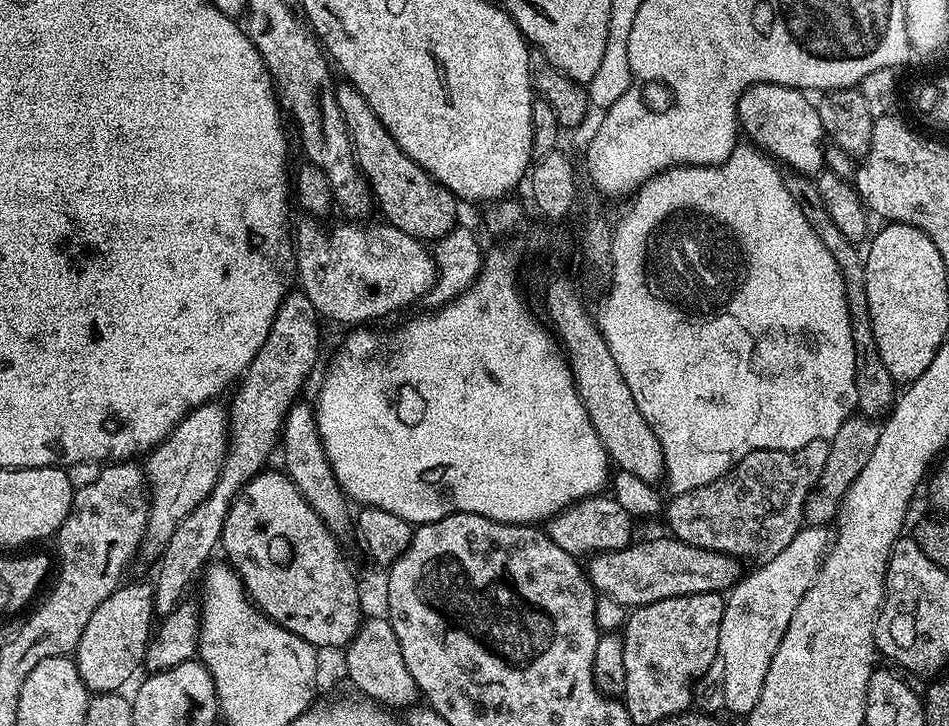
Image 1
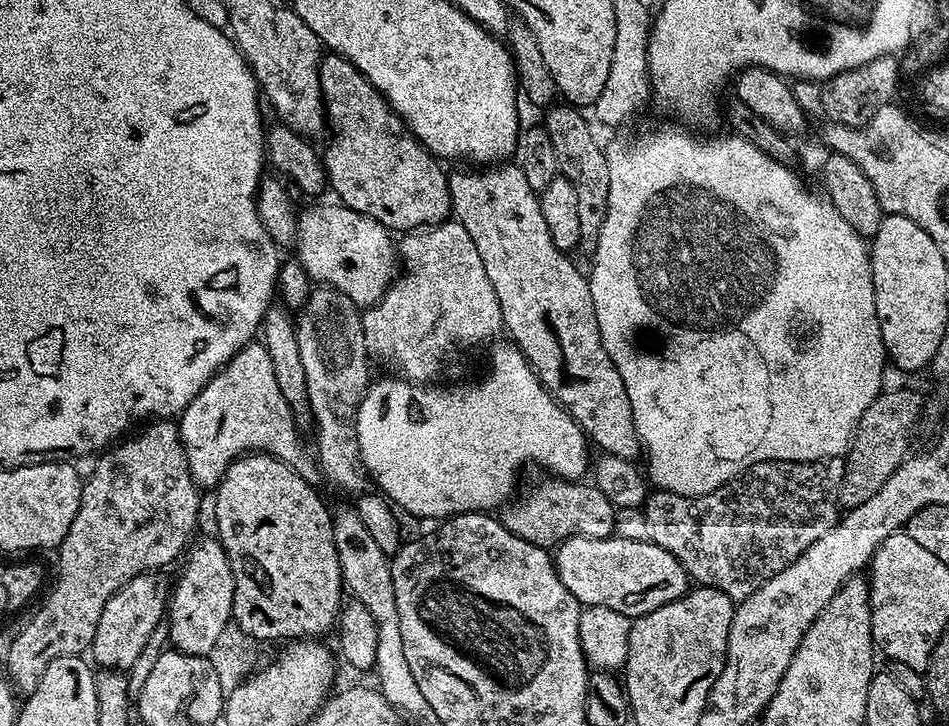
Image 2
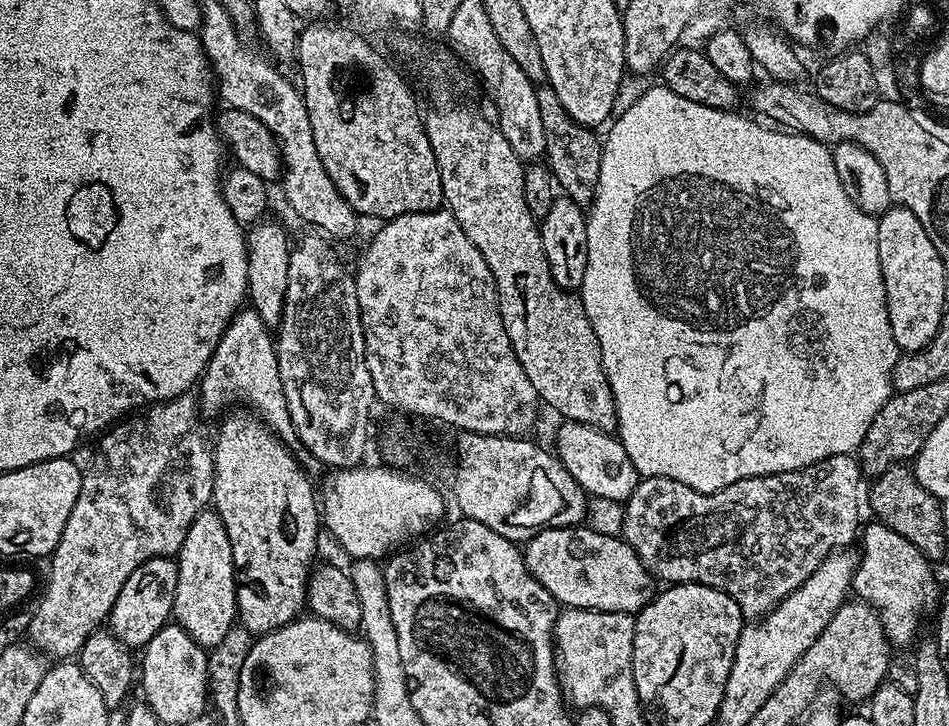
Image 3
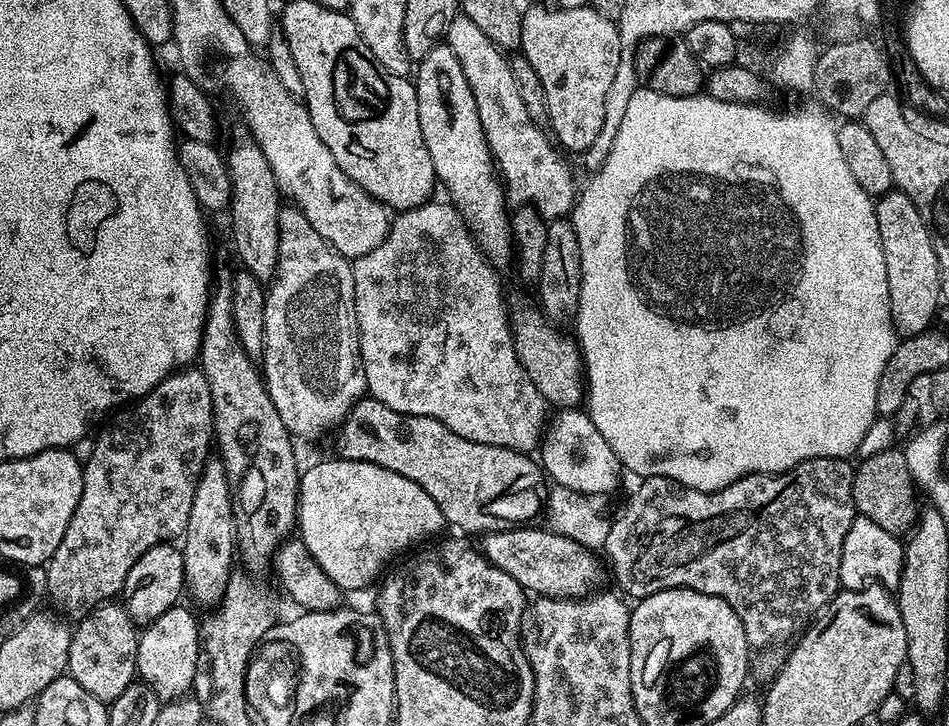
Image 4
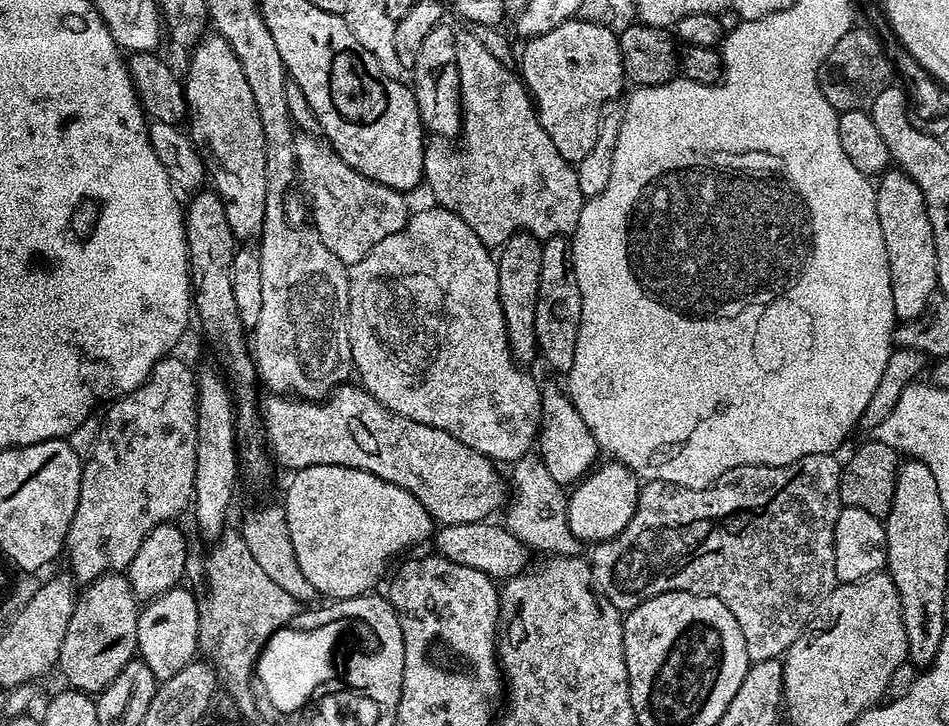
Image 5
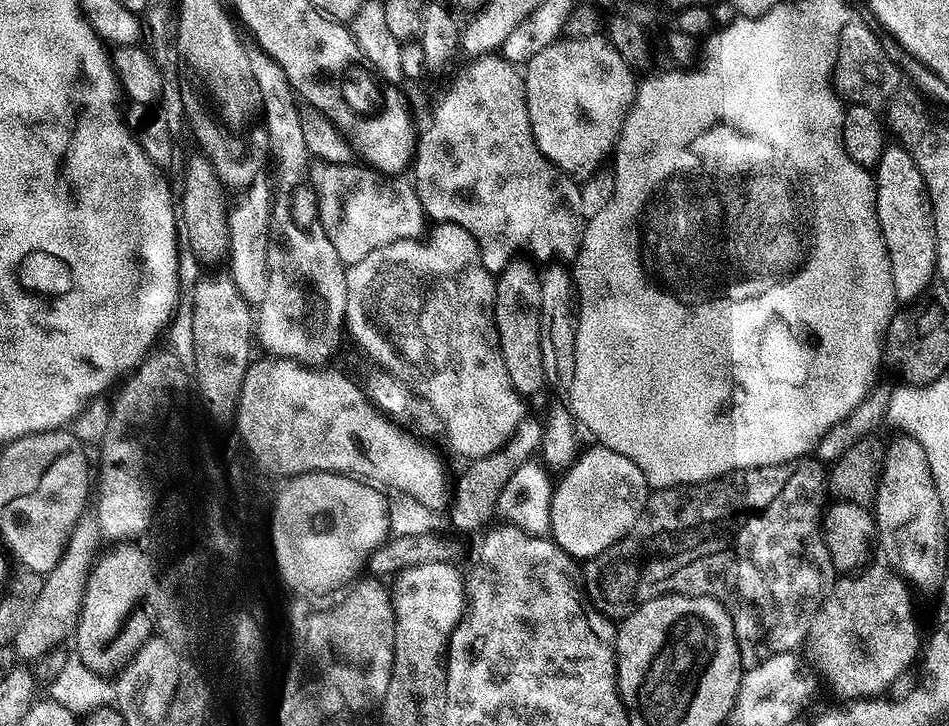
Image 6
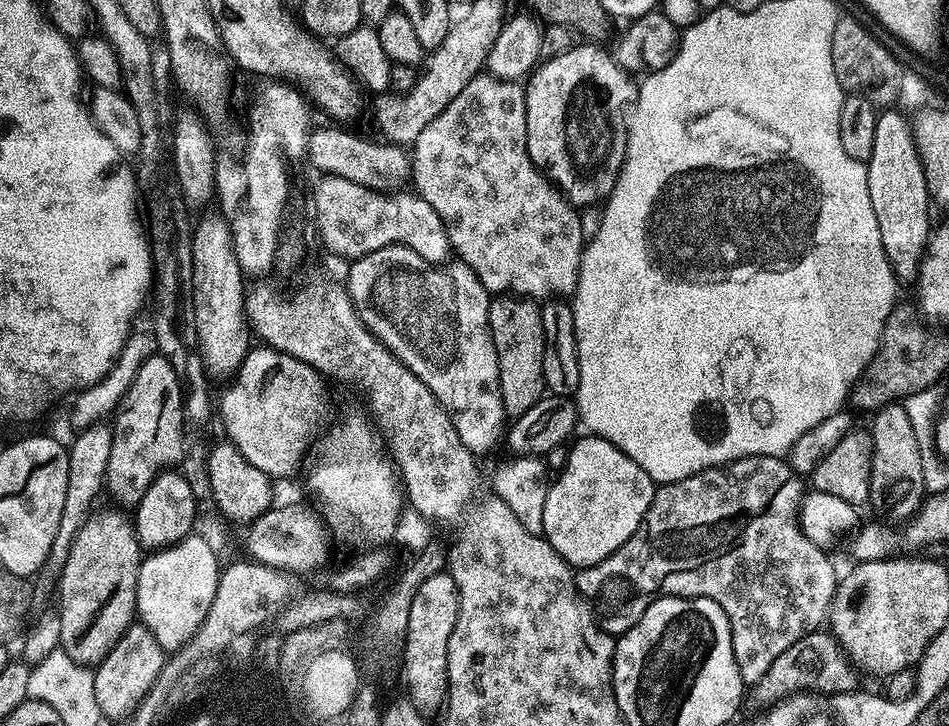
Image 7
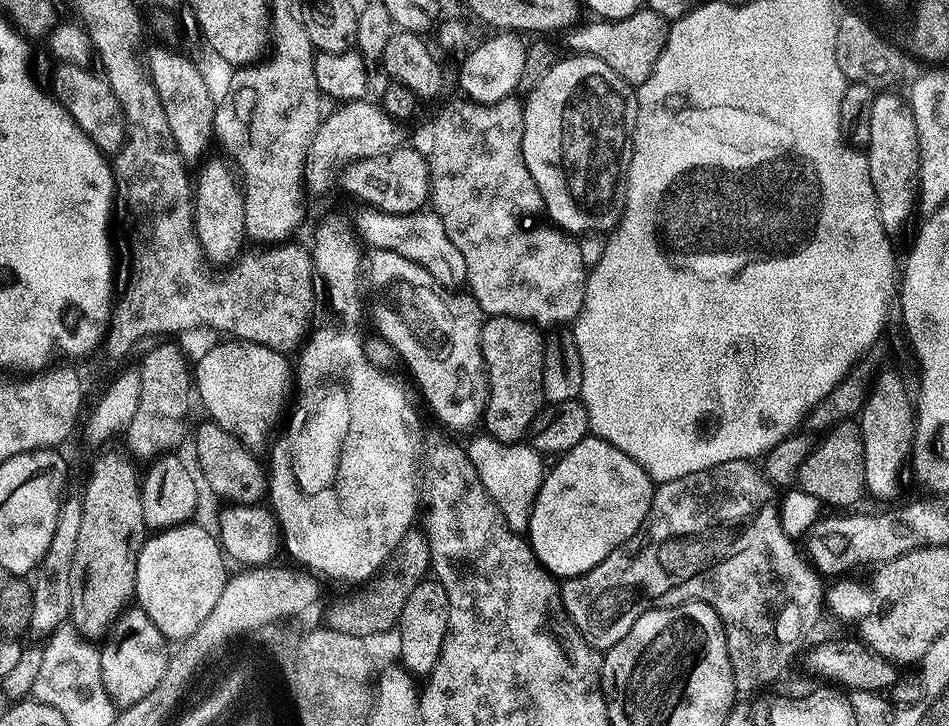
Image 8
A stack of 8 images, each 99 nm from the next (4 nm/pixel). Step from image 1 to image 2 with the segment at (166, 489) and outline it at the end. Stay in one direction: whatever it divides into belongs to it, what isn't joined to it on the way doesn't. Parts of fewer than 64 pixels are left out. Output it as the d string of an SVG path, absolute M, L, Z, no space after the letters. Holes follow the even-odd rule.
M253 342L238 349L234 358L215 372L204 389L184 407L178 417L178 427L193 484L201 489L215 489L228 465L245 449L259 449L261 453L285 462L303 458L302 432L296 427L289 397L284 397L279 378L265 344Z

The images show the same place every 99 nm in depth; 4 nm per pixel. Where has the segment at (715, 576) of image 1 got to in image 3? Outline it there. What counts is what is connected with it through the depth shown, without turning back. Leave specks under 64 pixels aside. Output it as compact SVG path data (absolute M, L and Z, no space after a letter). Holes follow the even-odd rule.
M549 526L525 543L523 554L530 572L563 607L635 614L654 595L652 573L620 536L598 534L587 526Z

